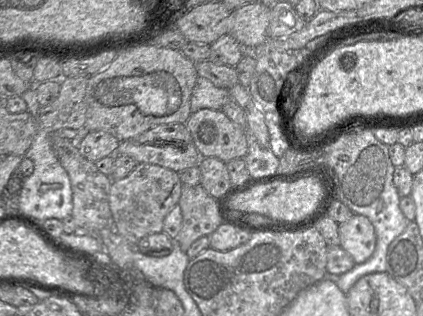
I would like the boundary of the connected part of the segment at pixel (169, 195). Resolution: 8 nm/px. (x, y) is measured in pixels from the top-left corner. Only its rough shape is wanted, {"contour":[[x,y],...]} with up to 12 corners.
{"contour":[[138,163],[112,182],[114,229],[135,247],[179,203],[176,171]]}

